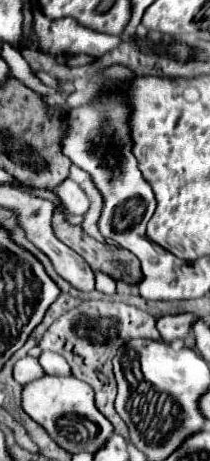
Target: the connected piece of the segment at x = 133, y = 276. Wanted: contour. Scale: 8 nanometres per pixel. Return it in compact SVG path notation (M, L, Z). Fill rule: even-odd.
M56 208L54 210L54 230L60 232L60 240L64 244L68 244L72 250L76 250L90 266L94 272L104 272L108 276L112 276L114 280L122 280L122 282L132 282L132 284L138 284L142 280L142 268L140 268L140 262L138 258L126 250L126 248L118 248L118 246L110 246L106 242L98 242L96 238L84 234L84 230L80 226L72 226L68 224L66 216L64 216L64 210L62 208ZM114 262L126 262L130 266L130 270L124 274L120 272Z

